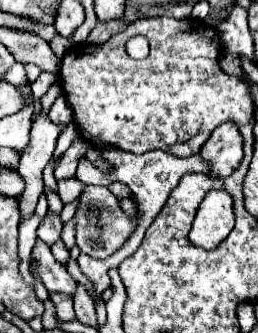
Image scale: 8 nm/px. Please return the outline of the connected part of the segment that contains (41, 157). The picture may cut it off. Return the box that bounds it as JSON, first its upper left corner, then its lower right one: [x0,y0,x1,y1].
[18,83,62,219]

